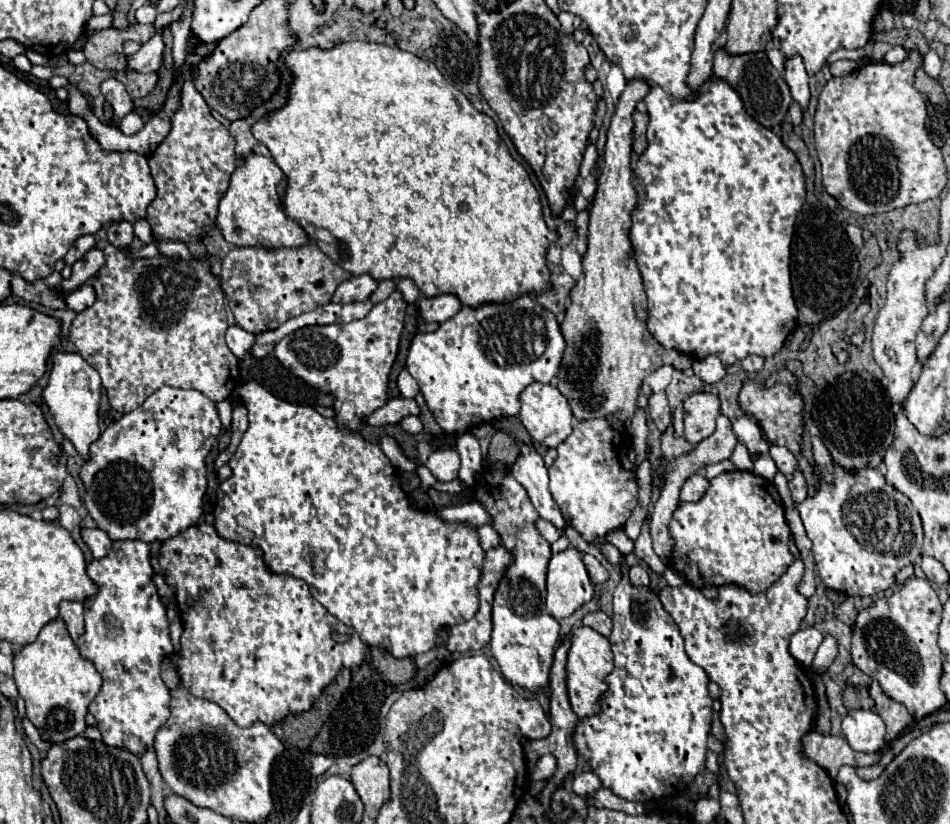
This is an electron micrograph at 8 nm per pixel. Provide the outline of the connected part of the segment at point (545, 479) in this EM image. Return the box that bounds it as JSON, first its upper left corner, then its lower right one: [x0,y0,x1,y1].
[513,450,567,530]

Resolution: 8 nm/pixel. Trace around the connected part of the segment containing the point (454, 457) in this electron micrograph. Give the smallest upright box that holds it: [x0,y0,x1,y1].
[425,448,459,482]

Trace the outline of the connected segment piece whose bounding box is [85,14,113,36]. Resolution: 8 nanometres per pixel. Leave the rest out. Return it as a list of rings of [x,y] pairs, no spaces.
[[[105,14],[105,16],[91,16],[89,22],[87,22],[87,36],[91,36],[95,30],[103,30],[103,28],[109,28],[111,26],[111,14]]]

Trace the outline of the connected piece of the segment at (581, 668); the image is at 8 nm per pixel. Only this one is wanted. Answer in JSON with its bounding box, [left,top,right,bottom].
[567,626,613,718]

